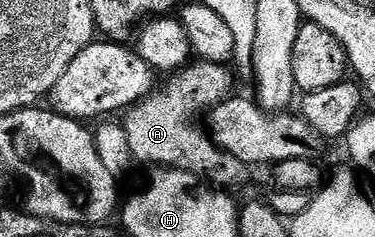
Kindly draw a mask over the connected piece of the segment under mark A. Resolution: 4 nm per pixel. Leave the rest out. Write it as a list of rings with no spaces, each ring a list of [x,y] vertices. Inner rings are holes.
[[[194,60],[176,70],[166,80],[170,81],[165,86],[161,85],[148,97],[128,107],[123,124],[132,160],[142,161],[148,167],[181,169],[185,173],[194,173],[202,182],[225,191],[233,191],[236,185],[243,184],[251,173],[250,166],[220,149],[208,132],[202,126],[201,129],[197,126],[196,121],[201,112],[202,116],[206,111],[214,109],[234,92],[233,77],[229,71],[229,65]]]

